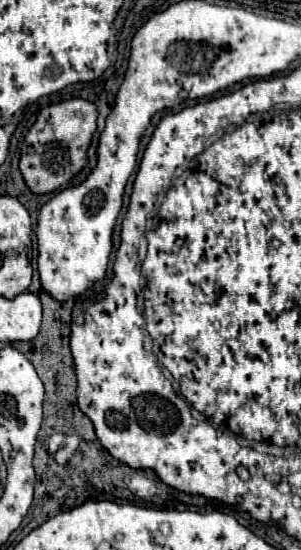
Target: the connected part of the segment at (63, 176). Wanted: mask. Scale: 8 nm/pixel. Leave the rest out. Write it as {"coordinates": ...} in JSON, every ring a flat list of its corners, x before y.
{"coordinates":[[67,99,45,107,21,147,19,169,33,193,51,193,71,181,87,165,87,149,97,129,97,109,85,99]]}

